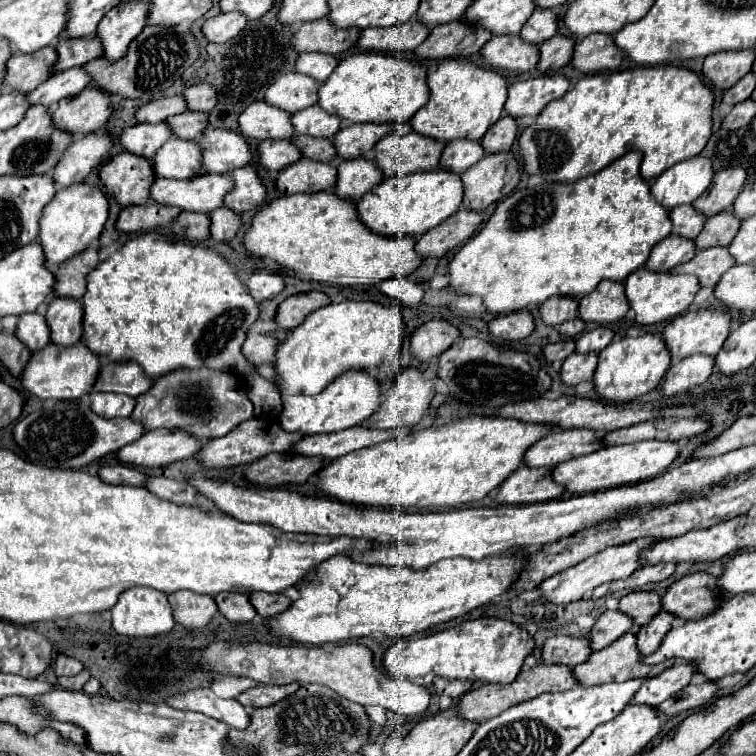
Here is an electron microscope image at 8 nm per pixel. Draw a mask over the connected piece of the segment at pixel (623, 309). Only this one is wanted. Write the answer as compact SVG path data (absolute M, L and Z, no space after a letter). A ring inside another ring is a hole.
M604 280L596 292L584 296L580 300L580 318L584 322L596 322L596 324L606 324L606 322L616 322L624 318L628 312L628 298L624 296L624 284L612 284L610 280Z

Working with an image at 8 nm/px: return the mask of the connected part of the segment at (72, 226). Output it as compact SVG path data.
M72 184L64 190L58 190L52 202L44 208L44 216L40 220L40 236L38 242L44 248L46 266L50 270L58 268L68 258L84 252L90 244L98 242L98 236L102 234L102 228L108 220L108 198L98 186L90 184Z

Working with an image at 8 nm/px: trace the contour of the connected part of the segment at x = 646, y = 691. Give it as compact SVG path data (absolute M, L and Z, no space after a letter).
M676 662L674 666L666 668L662 674L644 680L644 684L638 688L636 696L630 700L630 704L646 704L646 706L658 706L676 692L680 692L684 686L690 684L692 676L696 674L696 668L688 662Z

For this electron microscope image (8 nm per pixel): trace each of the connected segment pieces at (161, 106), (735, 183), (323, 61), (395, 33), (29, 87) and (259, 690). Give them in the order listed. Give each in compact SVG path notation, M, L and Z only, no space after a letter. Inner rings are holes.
M182 96L160 98L160 100L152 100L146 106L142 106L136 112L136 120L138 122L148 122L148 124L158 124L158 122L164 122L168 116L182 114L186 110L188 110L188 104Z
M726 168L716 172L710 188L694 202L694 206L706 216L714 216L718 212L730 210L736 196L740 194L746 182L744 168Z
M304 52L304 54L300 54L300 58L296 62L296 72L304 72L304 74L324 82L334 72L336 66L338 66L336 56L328 56L328 54L320 54L320 52Z
M416 18L396 24L392 28L364 28L358 40L362 52L408 52L418 48L430 34L430 28L424 28Z
M46 46L30 54L14 54L8 60L8 74L4 84L18 92L32 92L38 84L50 78L56 64L56 48Z
M288 684L288 686L254 686L238 696L238 702L246 708L260 708L260 706L272 706L280 702L282 698L294 694L300 688L300 684Z

